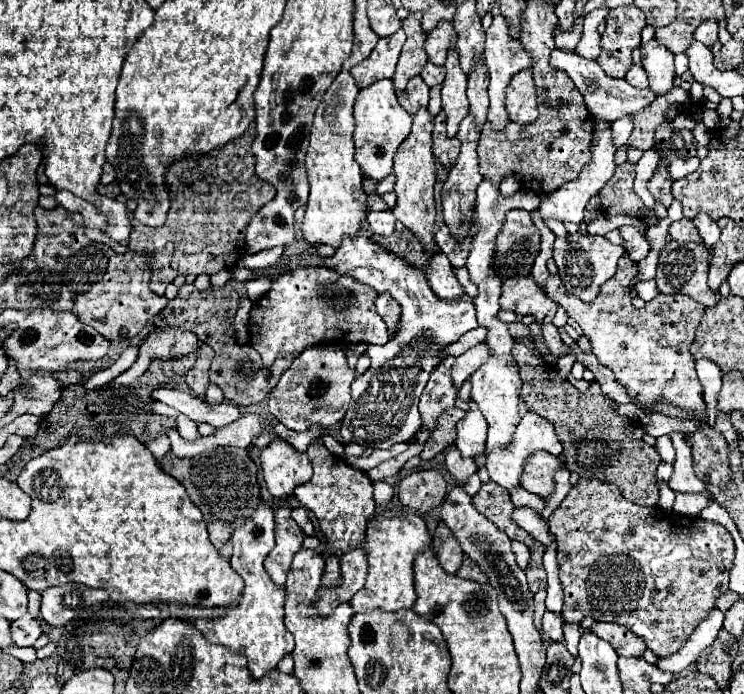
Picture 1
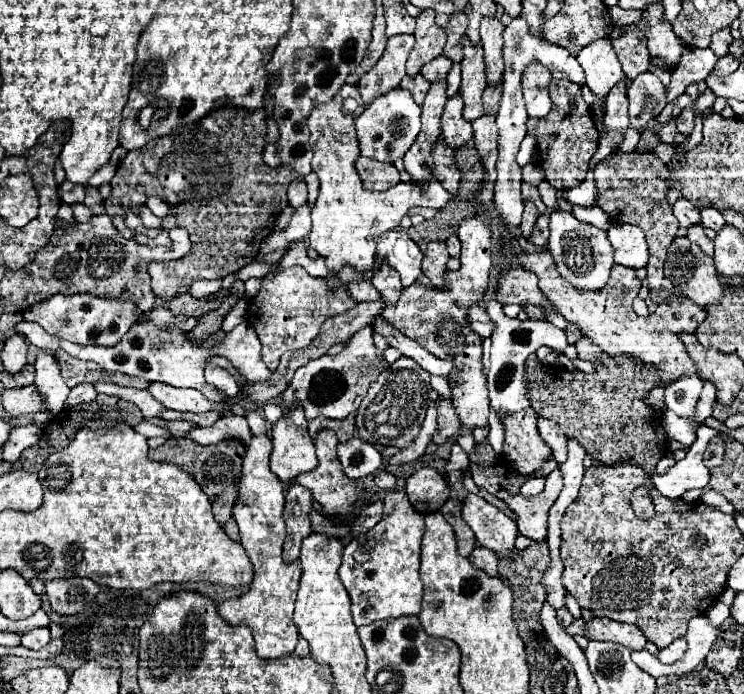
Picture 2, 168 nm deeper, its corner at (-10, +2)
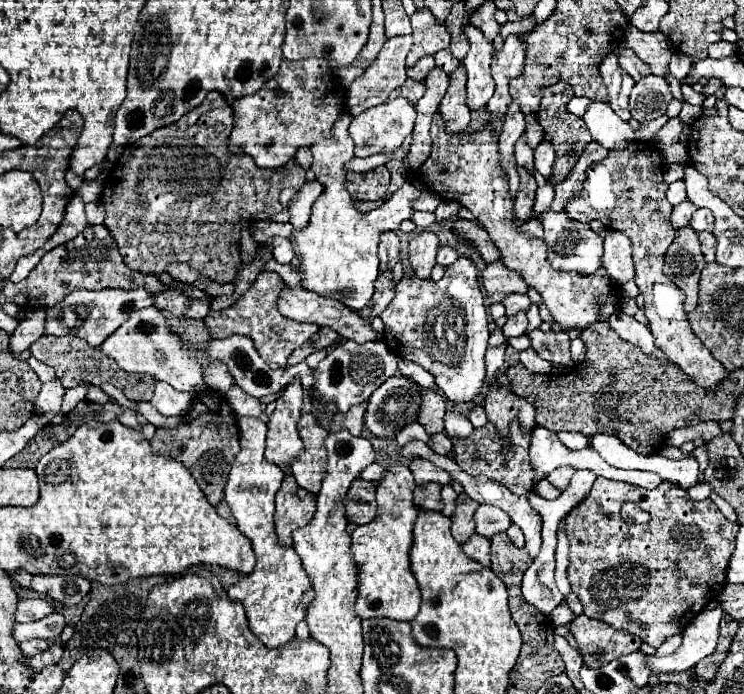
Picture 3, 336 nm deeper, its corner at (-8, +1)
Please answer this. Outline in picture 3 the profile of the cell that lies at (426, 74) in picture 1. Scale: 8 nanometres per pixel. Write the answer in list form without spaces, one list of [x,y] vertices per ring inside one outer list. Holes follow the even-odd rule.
[[[428,55],[428,57],[420,59],[414,67],[408,67],[408,69],[406,69],[406,73],[408,73],[408,77],[410,77],[410,79],[424,81],[424,79],[426,79],[426,75],[428,75],[428,71],[430,71],[432,67],[434,67],[434,57],[432,57],[432,55]]]

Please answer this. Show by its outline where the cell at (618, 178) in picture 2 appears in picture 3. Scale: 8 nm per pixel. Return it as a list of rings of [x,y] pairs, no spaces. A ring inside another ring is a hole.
[[[654,141],[630,143],[626,149],[610,151],[600,165],[592,165],[586,171],[586,181],[578,197],[564,205],[570,219],[590,223],[594,219],[602,221],[606,229],[622,231],[630,237],[632,257],[634,257],[634,281],[644,297],[644,311],[648,317],[648,327],[654,335],[654,343],[664,351],[674,365],[678,365],[696,385],[708,389],[716,387],[728,371],[722,363],[716,363],[712,353],[692,335],[688,319],[684,313],[684,291],[680,291],[662,271],[666,247],[674,239],[674,227],[670,225],[672,205],[666,199],[668,185],[662,179],[664,161],[660,157],[658,145]],[[640,147],[640,155],[636,153]]]

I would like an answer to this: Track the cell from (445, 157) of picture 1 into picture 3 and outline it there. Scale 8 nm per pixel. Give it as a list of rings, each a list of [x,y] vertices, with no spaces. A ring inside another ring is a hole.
[[[462,63],[454,73],[450,73],[450,85],[440,103],[440,113],[444,115],[448,133],[466,131],[470,123],[470,109],[466,105],[466,71]]]

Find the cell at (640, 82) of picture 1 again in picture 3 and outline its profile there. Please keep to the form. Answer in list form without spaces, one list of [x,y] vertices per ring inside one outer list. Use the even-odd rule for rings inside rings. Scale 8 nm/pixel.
[[[648,75],[640,79],[630,95],[630,111],[636,121],[644,119],[658,119],[666,115],[668,103],[672,99],[670,87],[664,77]]]

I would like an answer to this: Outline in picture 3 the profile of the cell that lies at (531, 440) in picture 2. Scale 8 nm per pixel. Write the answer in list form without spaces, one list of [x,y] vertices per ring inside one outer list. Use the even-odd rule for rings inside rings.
[[[492,383],[484,393],[484,409],[488,421],[494,423],[502,435],[508,435],[510,421],[516,417],[524,429],[532,429],[536,425],[532,403],[528,403],[524,397],[518,397],[508,387],[500,387],[498,383]]]

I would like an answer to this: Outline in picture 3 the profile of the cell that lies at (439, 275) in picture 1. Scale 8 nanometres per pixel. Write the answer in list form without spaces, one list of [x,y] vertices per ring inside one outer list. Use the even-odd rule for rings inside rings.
[[[422,231],[410,239],[410,265],[414,273],[422,279],[430,277],[432,267],[436,265],[436,253],[438,253],[438,237],[436,233]]]

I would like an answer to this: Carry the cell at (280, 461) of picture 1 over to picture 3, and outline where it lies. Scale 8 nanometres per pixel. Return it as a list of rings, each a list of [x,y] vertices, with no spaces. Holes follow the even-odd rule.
[[[294,377],[282,395],[276,399],[276,409],[268,417],[268,437],[266,437],[266,459],[280,467],[288,467],[296,455],[304,449],[298,435],[296,423],[300,419],[304,389],[300,379]]]

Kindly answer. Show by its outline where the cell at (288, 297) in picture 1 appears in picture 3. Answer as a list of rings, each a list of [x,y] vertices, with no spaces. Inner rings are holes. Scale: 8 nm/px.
[[[262,271],[254,283],[250,285],[250,289],[228,309],[222,311],[210,311],[206,315],[206,325],[212,331],[214,339],[224,339],[230,335],[246,335],[254,341],[256,351],[260,353],[260,357],[272,367],[286,367],[288,357],[294,349],[298,349],[304,341],[308,341],[316,331],[318,325],[314,323],[298,323],[296,321],[296,331],[292,331],[292,321],[284,315],[280,315],[280,311],[276,309],[276,299],[280,295],[280,291],[284,289],[284,281],[278,273],[270,273],[270,271]]]

